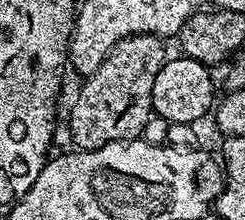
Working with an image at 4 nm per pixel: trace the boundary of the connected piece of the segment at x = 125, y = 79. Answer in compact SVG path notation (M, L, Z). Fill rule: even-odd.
M134 34L123 38L105 57L97 72L82 79L83 87L71 106L67 126L80 151L96 150L105 144L138 138L149 124L153 111L153 80L168 60L164 39L158 34Z

